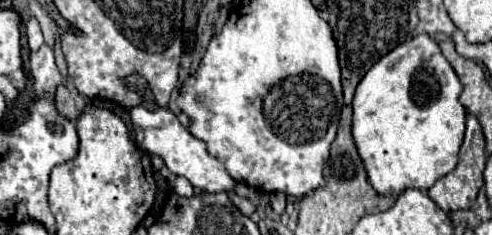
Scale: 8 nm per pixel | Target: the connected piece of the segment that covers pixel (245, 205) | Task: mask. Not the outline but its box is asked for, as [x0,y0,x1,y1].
[230,193,254,215]

